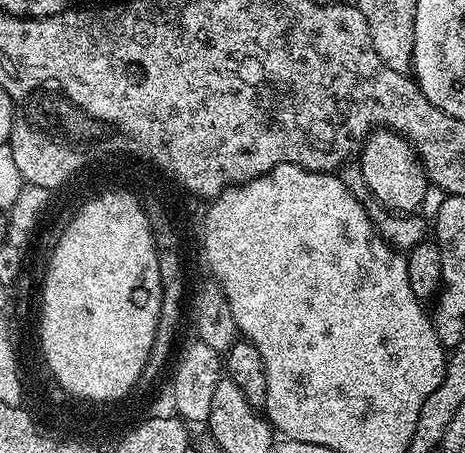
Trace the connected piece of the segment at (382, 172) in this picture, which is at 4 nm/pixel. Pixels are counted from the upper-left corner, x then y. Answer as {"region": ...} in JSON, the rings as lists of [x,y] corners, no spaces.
{"region":[[[387,129],[373,130],[358,152],[358,165],[362,169],[362,177],[366,177],[366,185],[370,185],[370,193],[378,197],[383,207],[397,213],[419,212],[422,197],[426,197],[426,189],[430,185],[428,174],[420,164],[416,150],[403,135]]]}

